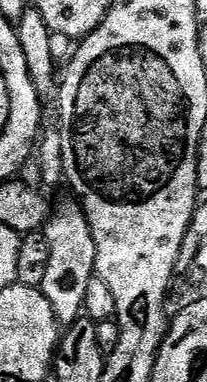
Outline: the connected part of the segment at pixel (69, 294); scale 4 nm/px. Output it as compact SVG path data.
M74 201L71 202L65 203L60 210L58 207L47 219L45 237L50 258L41 287L45 300L49 300L53 308L56 322L63 328L73 325L84 313L85 291L89 288L89 280L96 277L97 248L93 244L89 220L83 215L82 209Z

